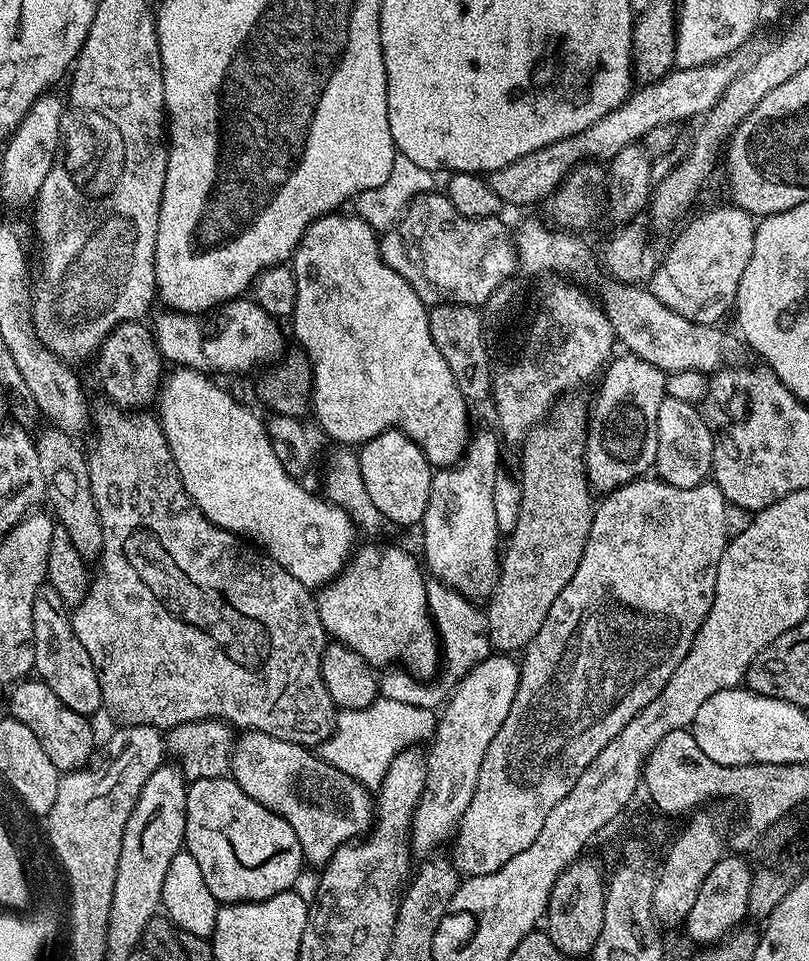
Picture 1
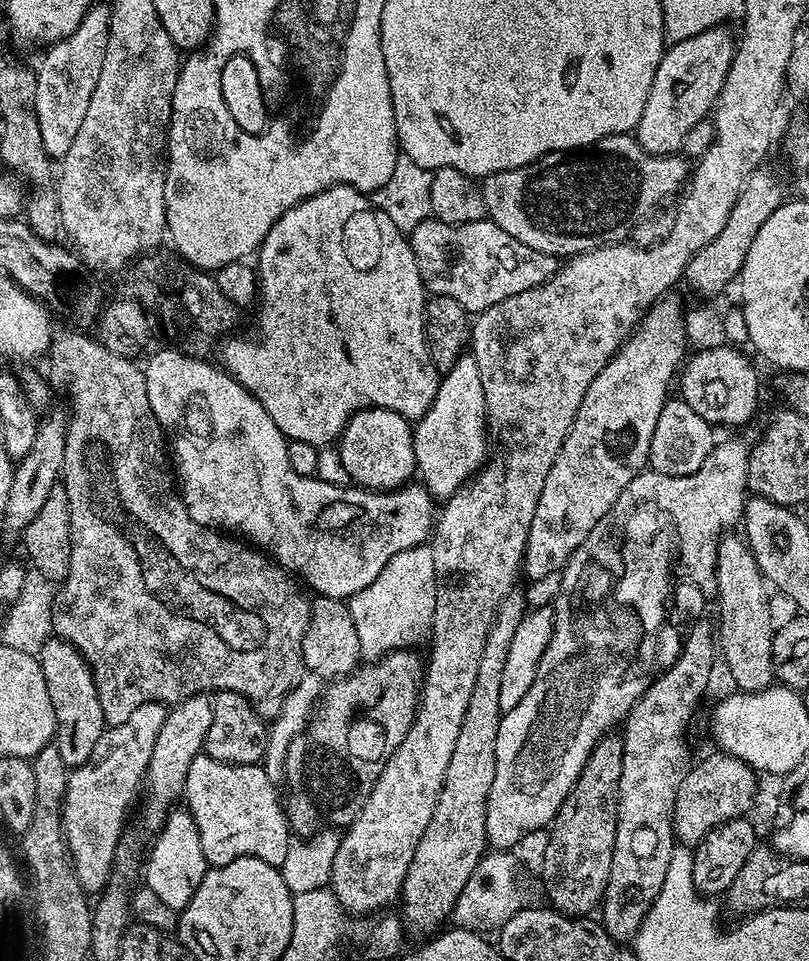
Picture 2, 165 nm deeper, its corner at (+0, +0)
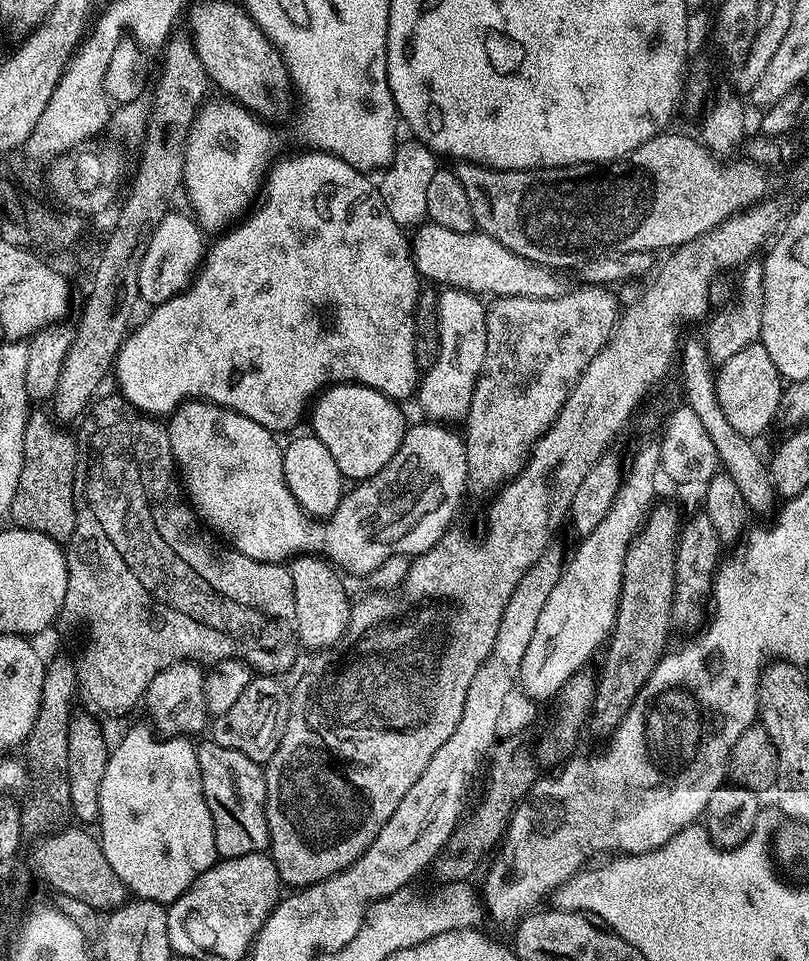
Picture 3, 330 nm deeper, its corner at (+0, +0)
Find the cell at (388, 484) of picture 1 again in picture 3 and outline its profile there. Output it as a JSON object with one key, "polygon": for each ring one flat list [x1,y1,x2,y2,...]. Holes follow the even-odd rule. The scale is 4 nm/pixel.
{"polygon":[[333,384,323,389,311,405,310,432,330,450,345,481,369,480,398,454,398,446,402,446,406,423,400,408,403,407,397,401,370,386]]}

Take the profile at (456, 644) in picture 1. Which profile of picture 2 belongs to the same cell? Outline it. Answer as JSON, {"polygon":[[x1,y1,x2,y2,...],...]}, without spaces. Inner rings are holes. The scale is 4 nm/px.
{"polygon":[[423,544,394,554,378,577,365,590,349,597,348,609,358,633,361,657,375,662,393,651,415,649,429,637,434,606,437,604,437,579,431,545]]}

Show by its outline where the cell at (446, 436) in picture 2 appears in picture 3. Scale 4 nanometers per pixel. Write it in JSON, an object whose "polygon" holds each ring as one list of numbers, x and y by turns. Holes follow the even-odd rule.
{"polygon":[[445,287,436,298,438,314,438,338,440,349,434,366,421,375,418,385,420,404,429,421,463,421,470,410,470,398,474,394,476,379,482,370,486,351,486,304,475,292,461,288]]}

